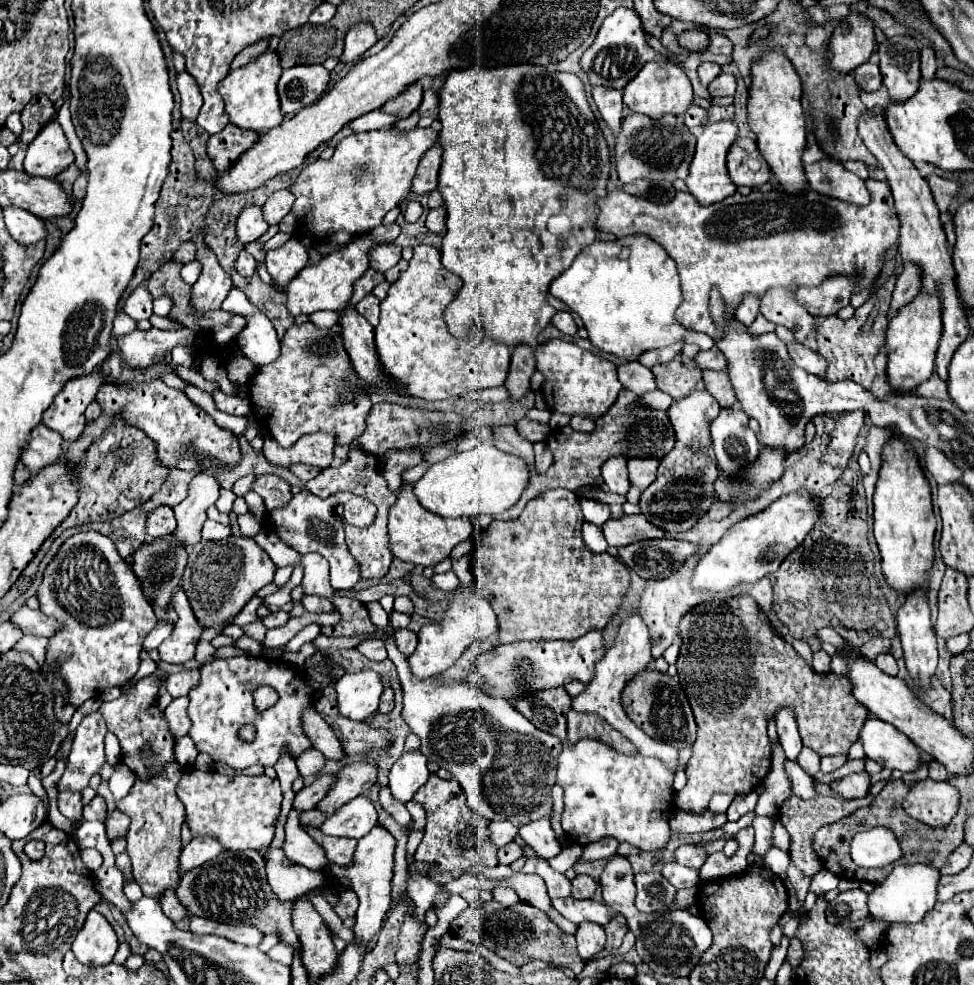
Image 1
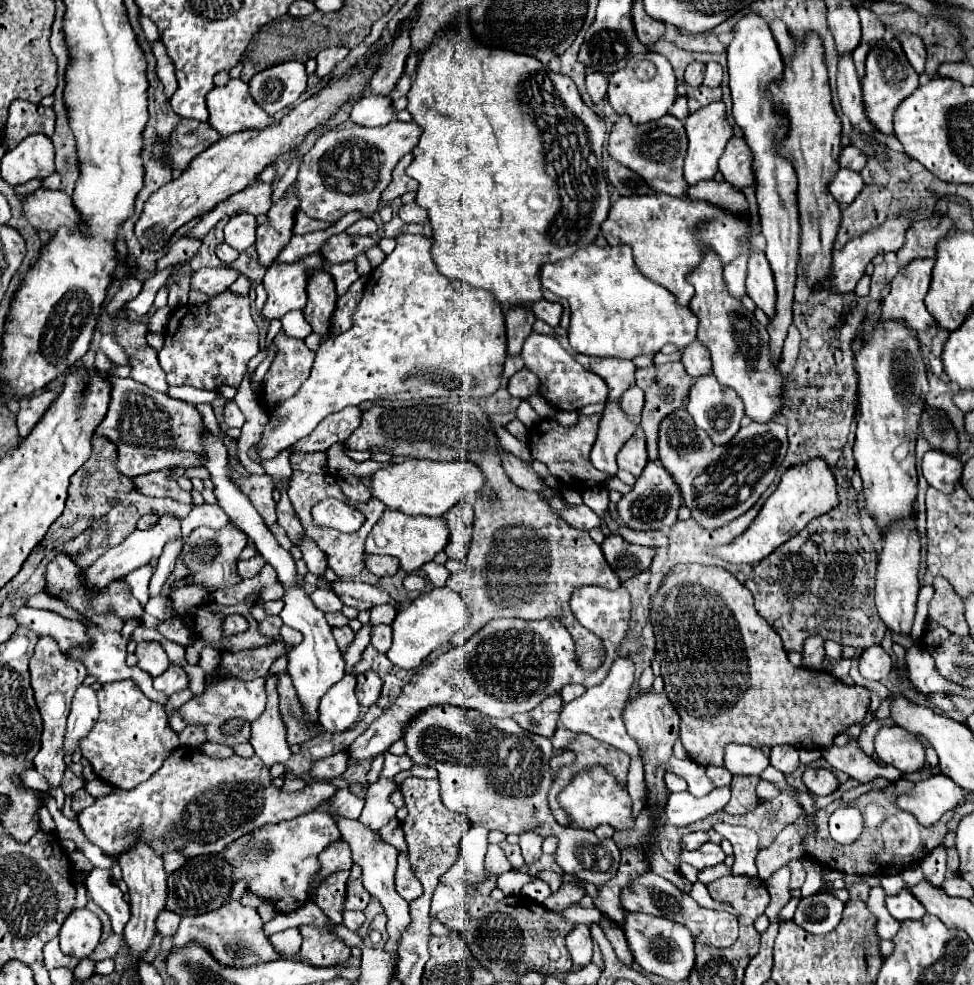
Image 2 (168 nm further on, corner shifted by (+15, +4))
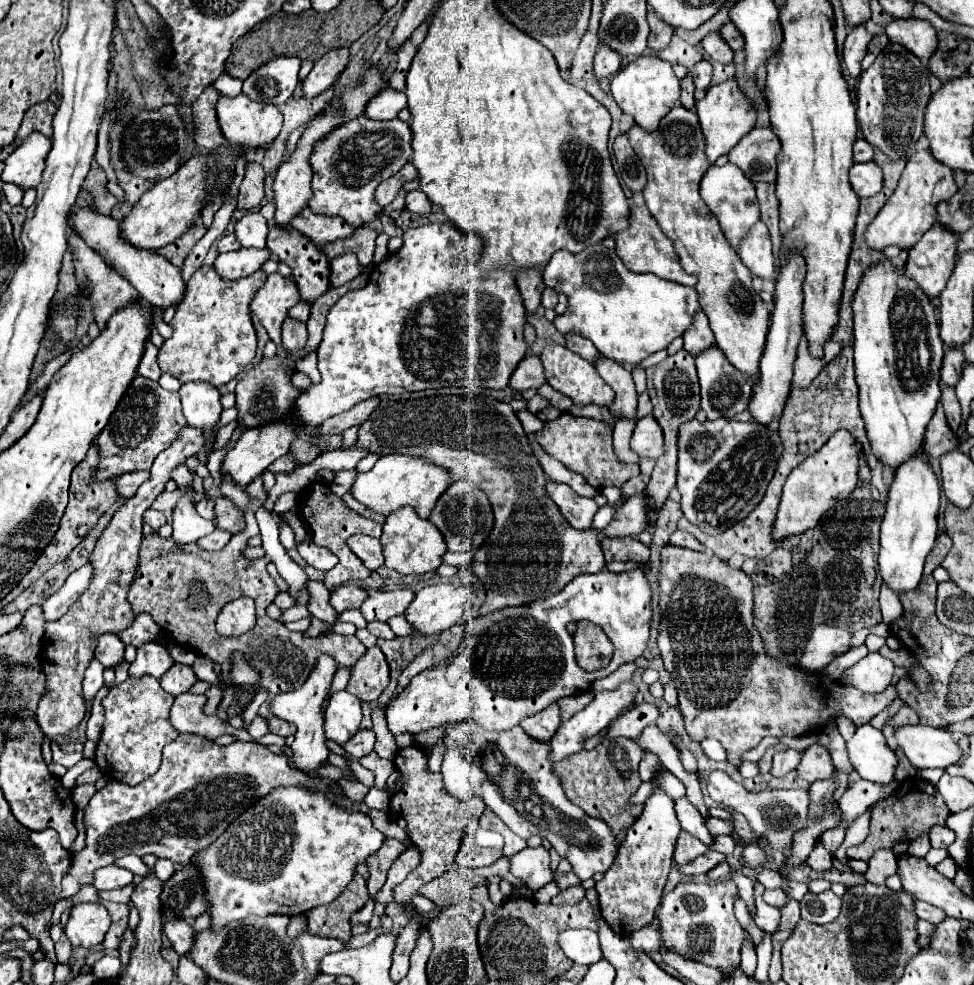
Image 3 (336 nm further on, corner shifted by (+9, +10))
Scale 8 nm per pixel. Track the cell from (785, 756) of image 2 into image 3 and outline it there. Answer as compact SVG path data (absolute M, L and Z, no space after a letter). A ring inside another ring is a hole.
M785 750L785 752L777 752L775 756L773 756L773 768L771 768L771 776L775 776L775 778L781 778L781 776L785 776L787 772L791 772L791 770L795 770L797 768L797 764L799 764L799 760L801 760L801 754L797 754L795 750Z

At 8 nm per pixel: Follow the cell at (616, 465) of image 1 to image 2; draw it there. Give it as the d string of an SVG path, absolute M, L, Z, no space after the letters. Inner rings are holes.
M609 402L603 410L599 436L591 450L591 464L609 476L615 476L617 474L615 456L621 450L621 446L635 434L637 428L639 426L633 424L619 408L619 402Z

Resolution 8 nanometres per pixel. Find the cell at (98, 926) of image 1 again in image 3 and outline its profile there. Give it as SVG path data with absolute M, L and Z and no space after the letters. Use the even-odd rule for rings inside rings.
M81 902L71 910L65 934L73 946L99 946L111 926L109 912L101 902Z

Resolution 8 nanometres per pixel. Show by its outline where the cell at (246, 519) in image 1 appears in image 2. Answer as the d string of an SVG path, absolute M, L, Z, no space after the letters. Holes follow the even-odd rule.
M202 504L191 508L191 512L183 518L181 528L183 528L183 536L189 536L199 526L223 528L227 524L229 524L229 518L217 504Z

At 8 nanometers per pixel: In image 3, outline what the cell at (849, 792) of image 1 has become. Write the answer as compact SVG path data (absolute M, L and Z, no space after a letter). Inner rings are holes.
M813 744L801 758L797 766L797 774L809 784L815 780L825 780L835 772L831 756L823 744Z

